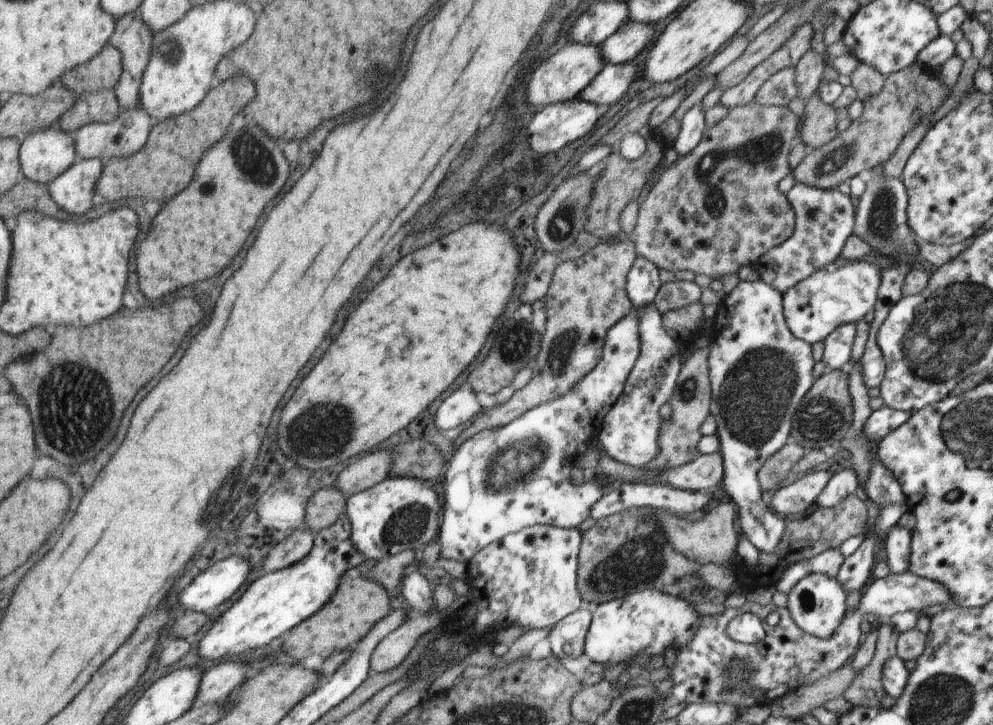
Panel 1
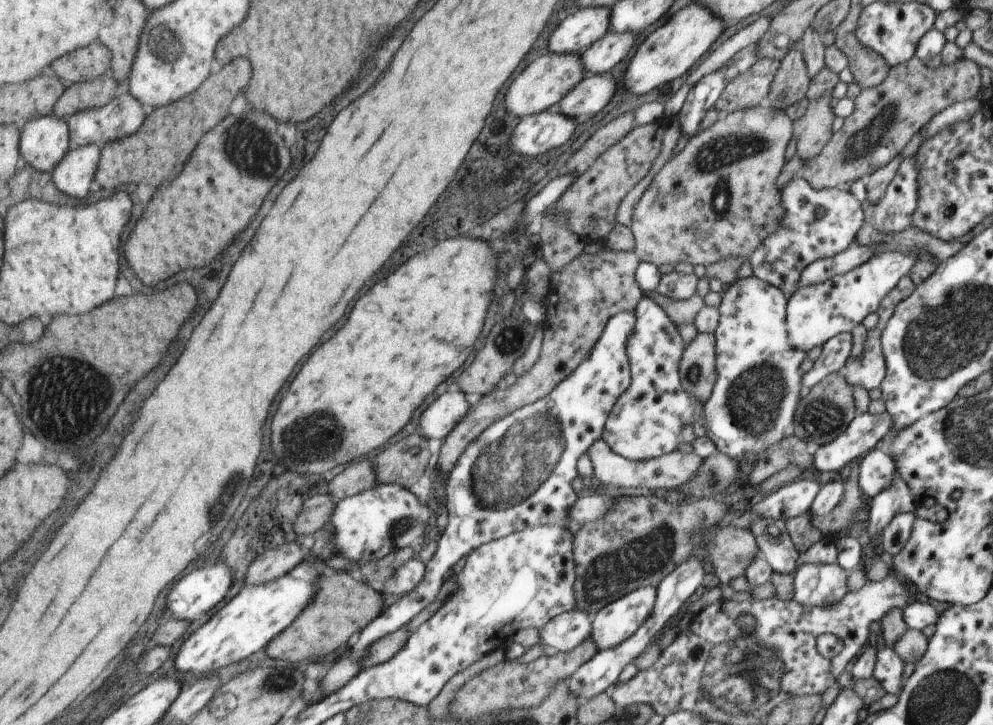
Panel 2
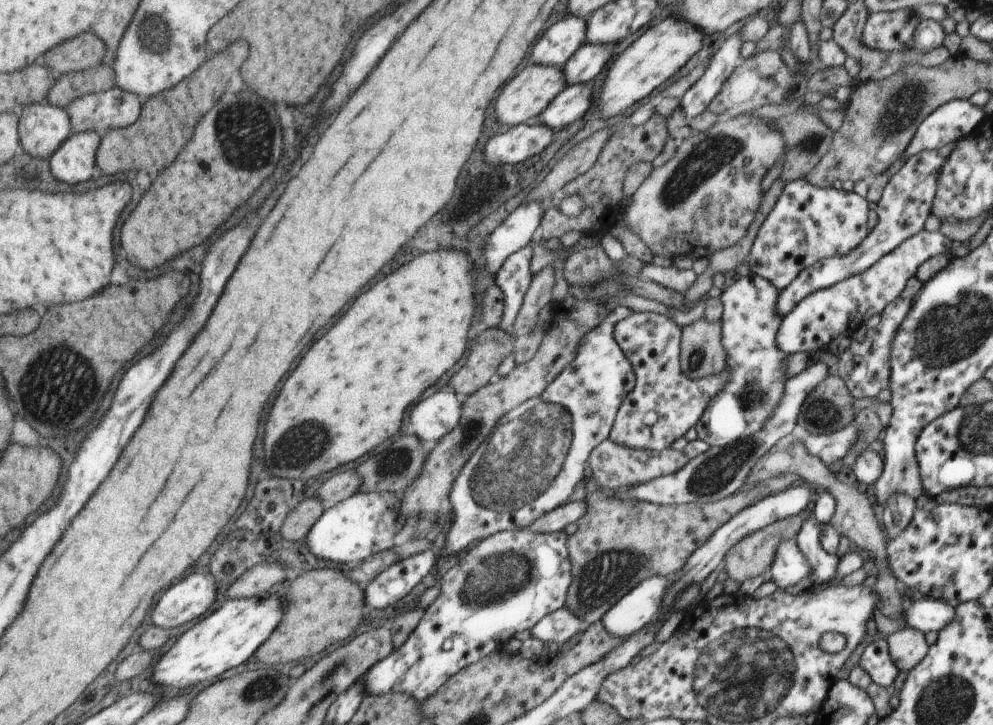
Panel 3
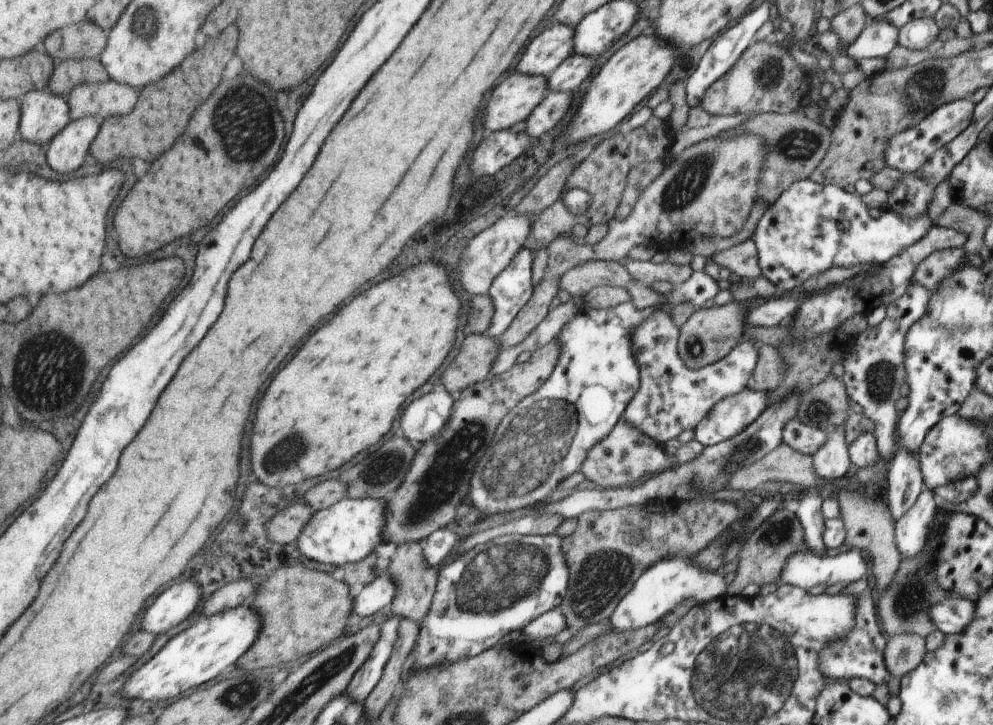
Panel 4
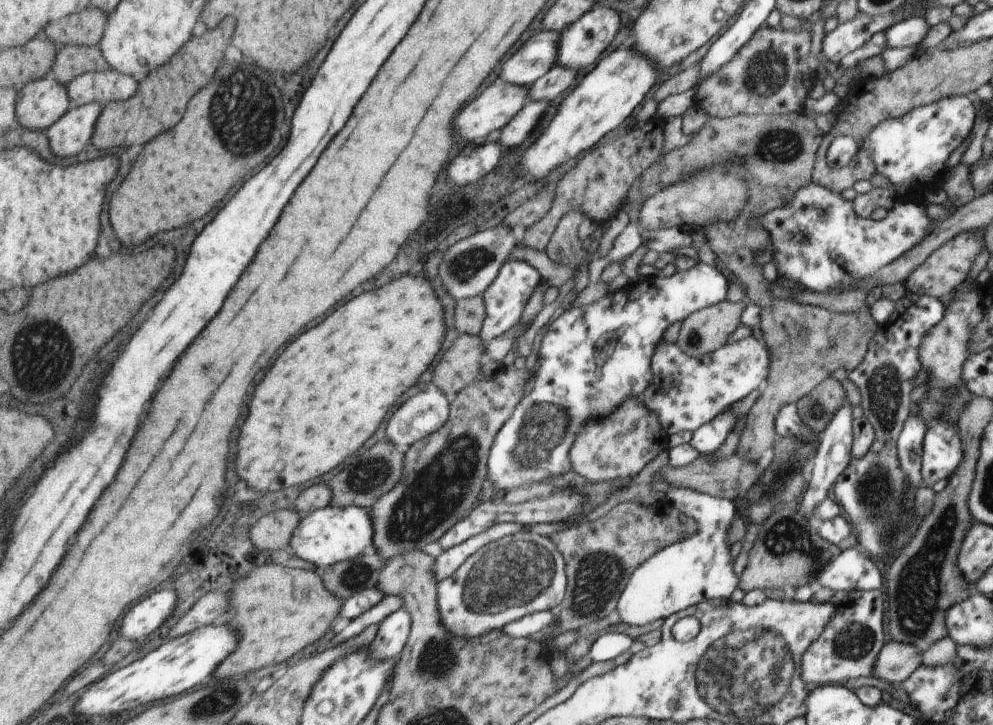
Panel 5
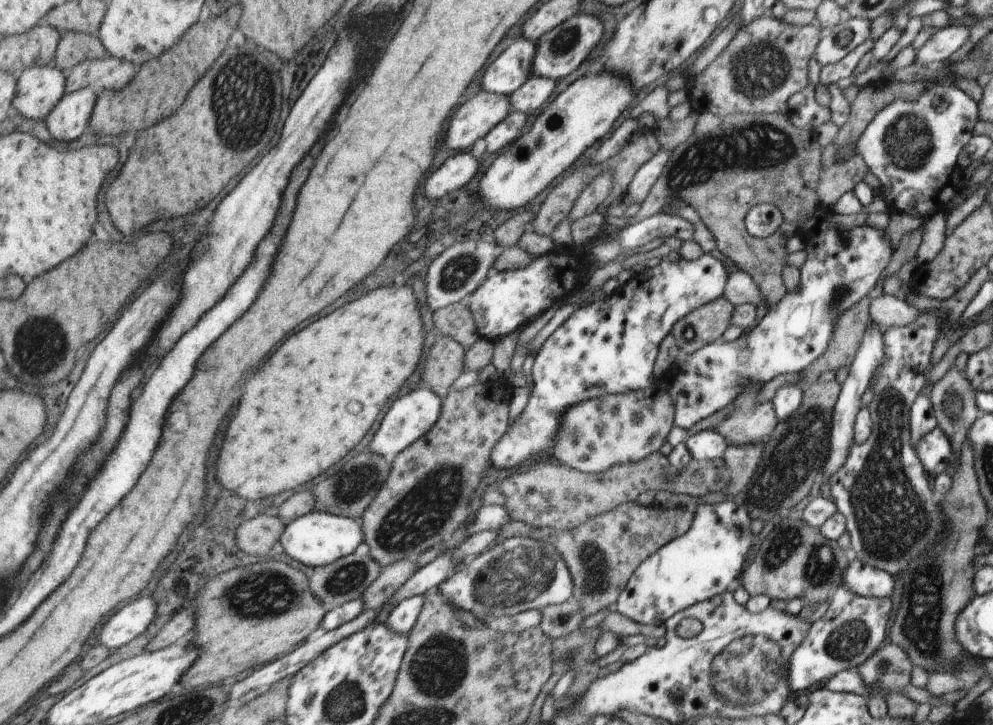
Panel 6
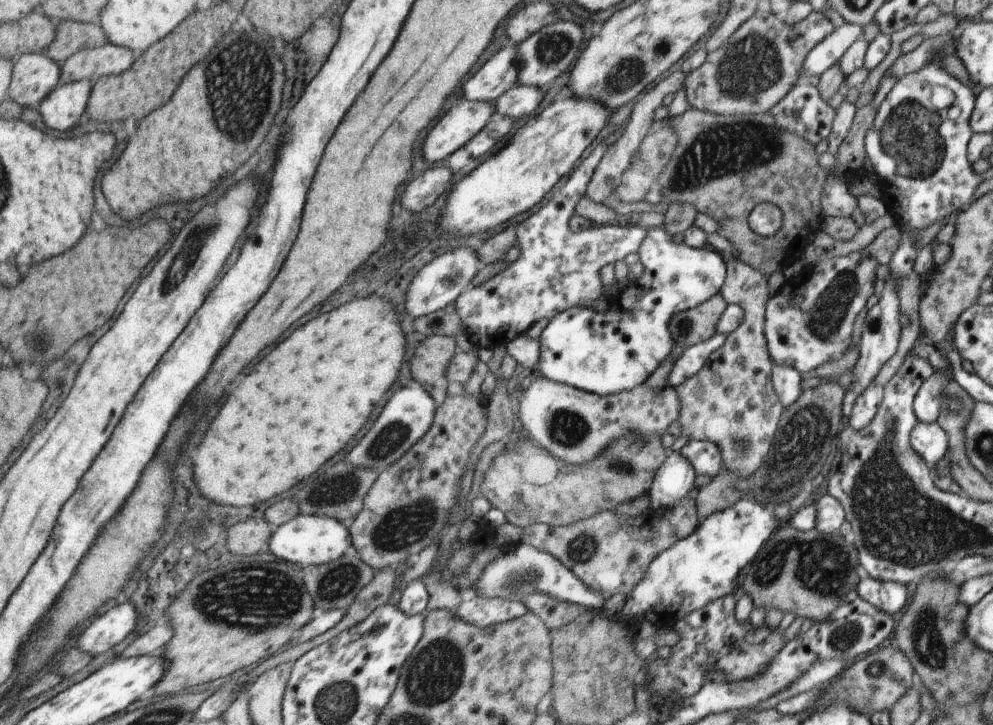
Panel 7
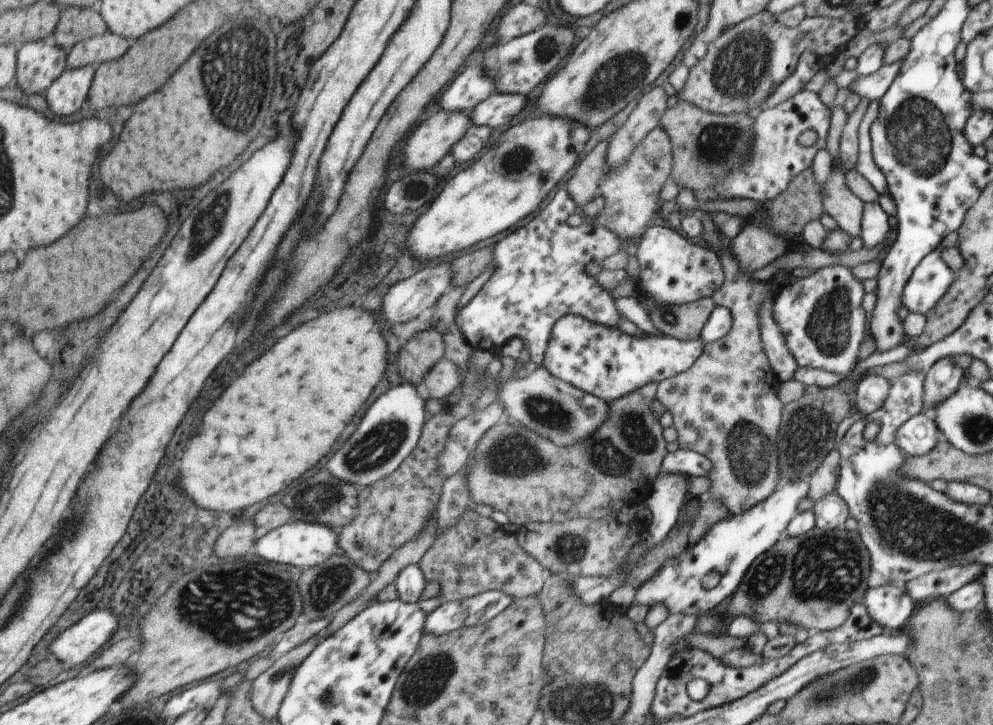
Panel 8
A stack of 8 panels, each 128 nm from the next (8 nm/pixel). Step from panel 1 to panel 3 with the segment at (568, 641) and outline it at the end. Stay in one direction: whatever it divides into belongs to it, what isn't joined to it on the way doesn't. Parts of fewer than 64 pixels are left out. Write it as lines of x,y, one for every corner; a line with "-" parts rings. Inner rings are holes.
564,606
539,620
531,628
531,634
542,642
556,642
558,645
563,645
573,636
583,632
585,627
583,621
571,609

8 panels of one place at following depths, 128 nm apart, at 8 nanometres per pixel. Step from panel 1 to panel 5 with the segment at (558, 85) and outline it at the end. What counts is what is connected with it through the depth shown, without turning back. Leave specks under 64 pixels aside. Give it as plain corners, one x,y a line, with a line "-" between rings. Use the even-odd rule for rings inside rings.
494,80
476,98
476,102
468,104
468,108
464,108
464,112
460,112
460,120
456,120
456,128
468,140
486,138
492,130
500,130
506,124
511,123
531,101
530,99
531,88
529,86
516,86
516,84
510,84
510,82
504,82
504,80

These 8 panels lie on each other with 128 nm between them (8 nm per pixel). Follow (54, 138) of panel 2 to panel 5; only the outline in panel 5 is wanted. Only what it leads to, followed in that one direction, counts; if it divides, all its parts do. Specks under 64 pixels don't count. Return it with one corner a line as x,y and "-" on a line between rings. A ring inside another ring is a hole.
56,76
34,80
19,94
18,125
48,131
71,112
73,103
68,87

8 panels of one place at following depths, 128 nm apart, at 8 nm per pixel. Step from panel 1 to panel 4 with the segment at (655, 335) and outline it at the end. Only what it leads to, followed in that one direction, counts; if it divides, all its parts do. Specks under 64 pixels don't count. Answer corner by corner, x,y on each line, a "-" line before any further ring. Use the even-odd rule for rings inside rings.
658,310
647,323
635,330
632,332
632,352
640,366
642,382
621,419
628,420
628,424
640,428
663,446
683,431
699,427
716,405
746,391
752,384
759,358
758,345
752,341
741,341
739,347
732,348
723,360
715,364
690,369
680,357
679,328
672,322
671,316

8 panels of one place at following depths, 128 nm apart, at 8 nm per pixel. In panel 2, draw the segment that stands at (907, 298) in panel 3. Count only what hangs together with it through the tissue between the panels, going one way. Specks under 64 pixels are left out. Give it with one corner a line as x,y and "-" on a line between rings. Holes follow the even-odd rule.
904,275
898,284
880,301
877,313
879,316
876,328
867,332
864,351
853,360
848,358
840,370
842,376
847,377
850,384
863,386
866,390
878,388
885,377
887,366
882,354
882,334
886,323
894,316
899,302
906,300
917,288
910,276

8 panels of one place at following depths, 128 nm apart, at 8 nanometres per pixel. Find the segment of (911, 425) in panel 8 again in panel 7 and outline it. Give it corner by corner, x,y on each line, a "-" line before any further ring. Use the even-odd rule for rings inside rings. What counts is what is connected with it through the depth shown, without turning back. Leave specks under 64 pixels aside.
918,422
915,430
911,432
911,444
933,470
934,466
944,460
950,452
950,437
937,422

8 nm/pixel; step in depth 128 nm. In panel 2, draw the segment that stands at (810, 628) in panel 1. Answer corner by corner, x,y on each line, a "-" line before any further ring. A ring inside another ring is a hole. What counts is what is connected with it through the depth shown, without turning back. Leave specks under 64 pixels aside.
803,565
793,575
793,600
805,607
824,607
839,603
846,593
850,573
840,565

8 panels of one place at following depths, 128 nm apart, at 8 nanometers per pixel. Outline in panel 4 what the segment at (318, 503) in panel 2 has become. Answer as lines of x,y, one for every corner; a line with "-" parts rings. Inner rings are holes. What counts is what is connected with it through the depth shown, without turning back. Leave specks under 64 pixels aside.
304,500
293,504
292,507
282,510
280,514
274,516
268,522
270,524
268,526
270,538
284,545
294,544
294,542
299,543
304,528
311,524
314,516
315,510
310,504
306,504

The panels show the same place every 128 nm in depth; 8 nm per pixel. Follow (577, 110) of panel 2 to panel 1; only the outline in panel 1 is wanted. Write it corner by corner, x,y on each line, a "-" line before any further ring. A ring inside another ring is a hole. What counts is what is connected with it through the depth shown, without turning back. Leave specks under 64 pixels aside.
632,61
628,64
606,64
578,98
596,106
614,105
628,92
636,72
638,68

